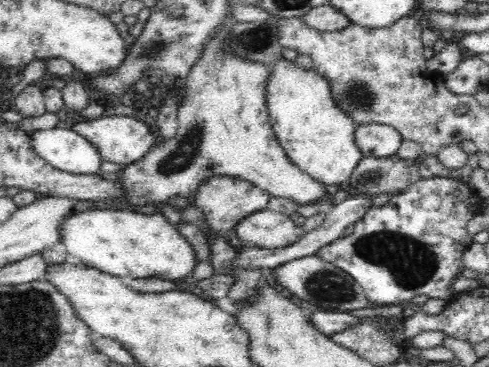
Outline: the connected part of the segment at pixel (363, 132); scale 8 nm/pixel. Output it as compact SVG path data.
M384 124L358 125L356 145L363 157L387 158L398 153L403 139L396 128Z

